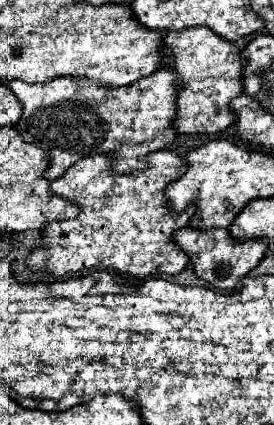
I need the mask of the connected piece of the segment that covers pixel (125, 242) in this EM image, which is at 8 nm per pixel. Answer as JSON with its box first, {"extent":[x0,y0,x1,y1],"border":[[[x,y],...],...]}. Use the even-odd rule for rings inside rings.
{"extent":[27,149,195,279],"border":[[[163,149],[151,155],[151,167],[145,171],[133,171],[127,175],[115,175],[109,165],[109,155],[95,155],[89,159],[77,161],[67,173],[51,183],[53,193],[61,195],[67,201],[73,201],[79,205],[79,215],[69,221],[59,221],[59,223],[47,223],[43,231],[43,241],[41,249],[35,249],[29,259],[27,267],[35,273],[53,273],[53,275],[64,276],[67,273],[79,273],[85,269],[101,269],[106,271],[123,271],[135,279],[145,279],[149,275],[179,275],[187,263],[189,257],[185,251],[173,243],[173,233],[177,229],[183,229],[189,225],[195,203],[185,209],[183,213],[177,213],[175,209],[169,207],[167,197],[165,197],[165,187],[179,179],[187,171],[187,161],[185,157]]]}

